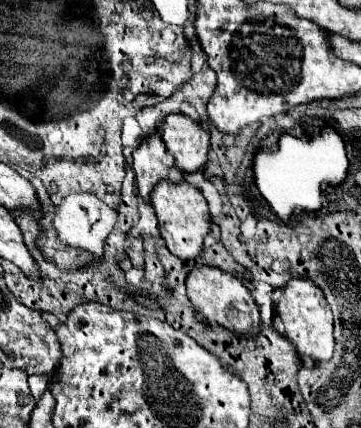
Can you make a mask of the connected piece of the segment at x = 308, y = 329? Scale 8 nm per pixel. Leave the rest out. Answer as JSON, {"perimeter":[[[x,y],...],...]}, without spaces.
{"perimeter":[[[293,277],[287,283],[277,301],[277,315],[287,329],[287,339],[295,345],[301,357],[305,355],[315,361],[327,361],[333,355],[333,313],[331,307],[325,303],[325,295],[311,279]]]}

